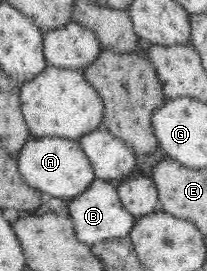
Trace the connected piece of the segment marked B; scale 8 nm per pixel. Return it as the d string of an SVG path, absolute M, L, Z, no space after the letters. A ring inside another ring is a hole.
M95 178L85 191L68 200L65 213L73 221L73 230L77 235L77 239L91 247L113 238L123 238L125 240L129 237L129 232L133 228L135 220L134 216L122 205L116 183L100 178Z

